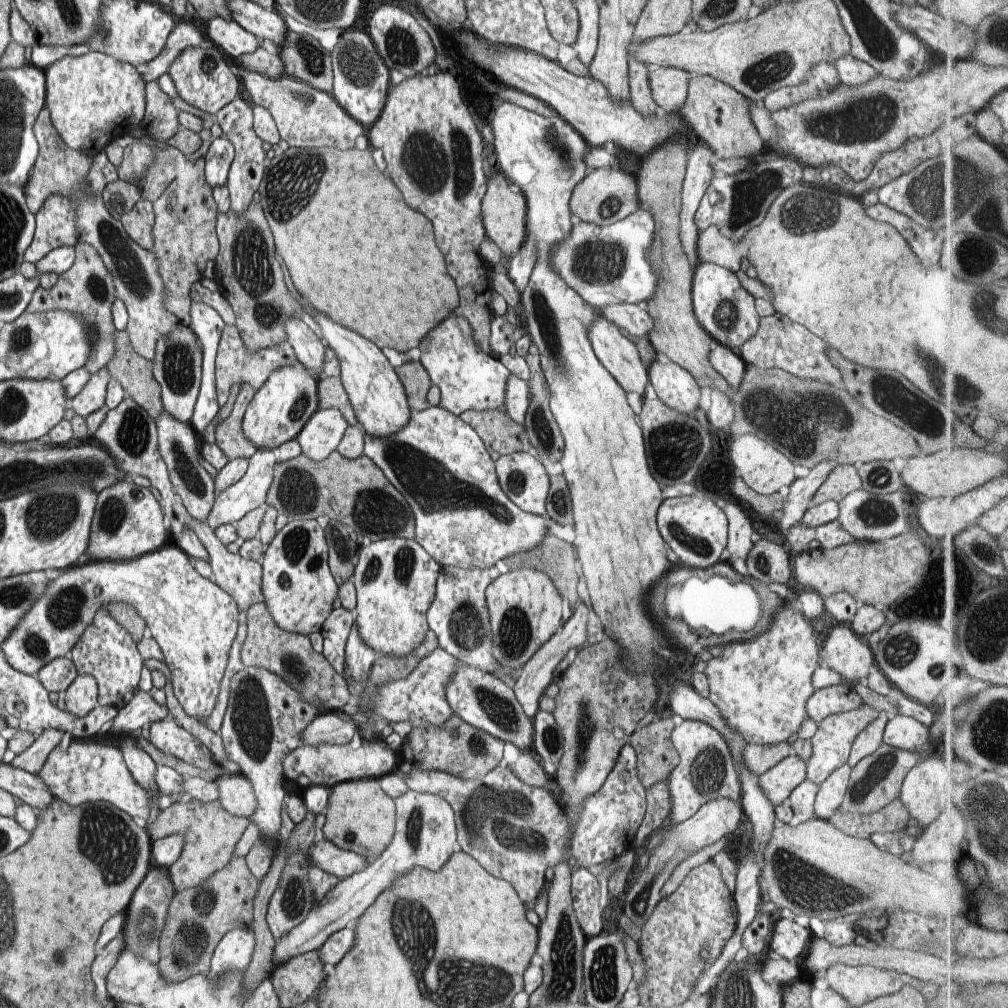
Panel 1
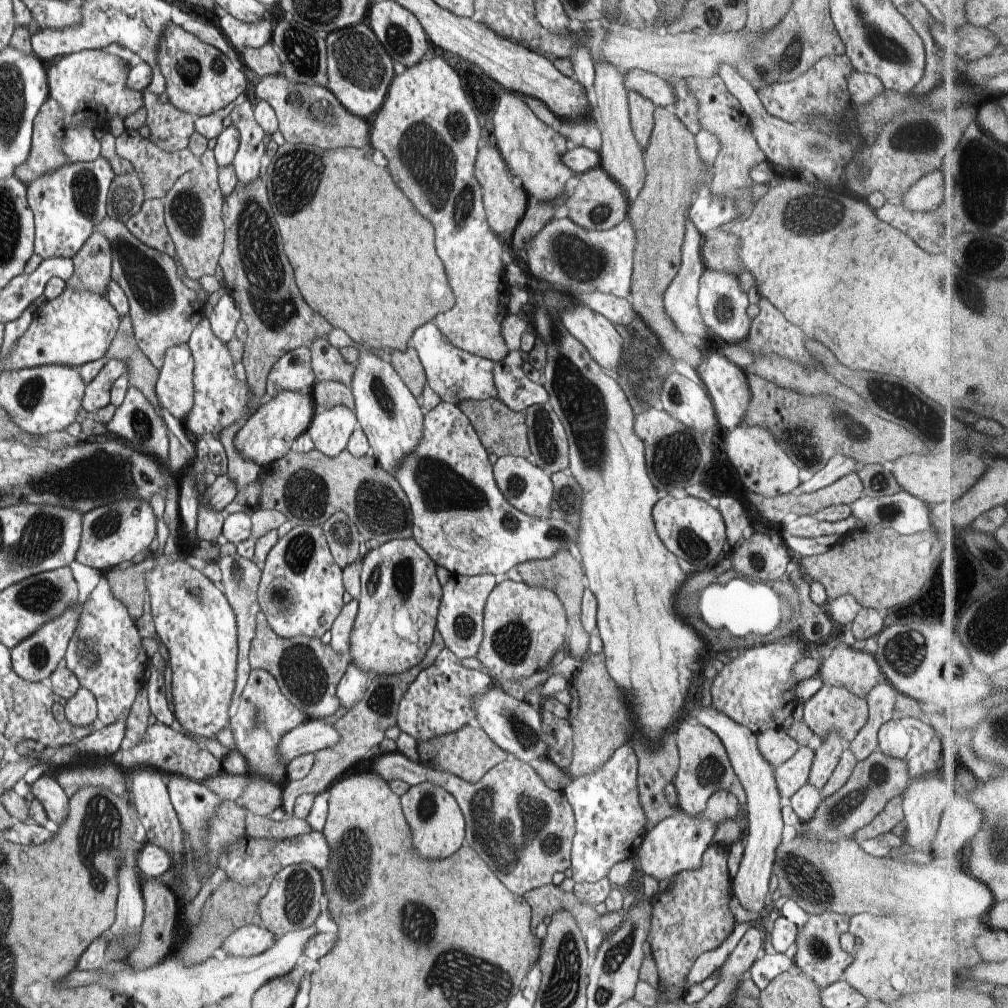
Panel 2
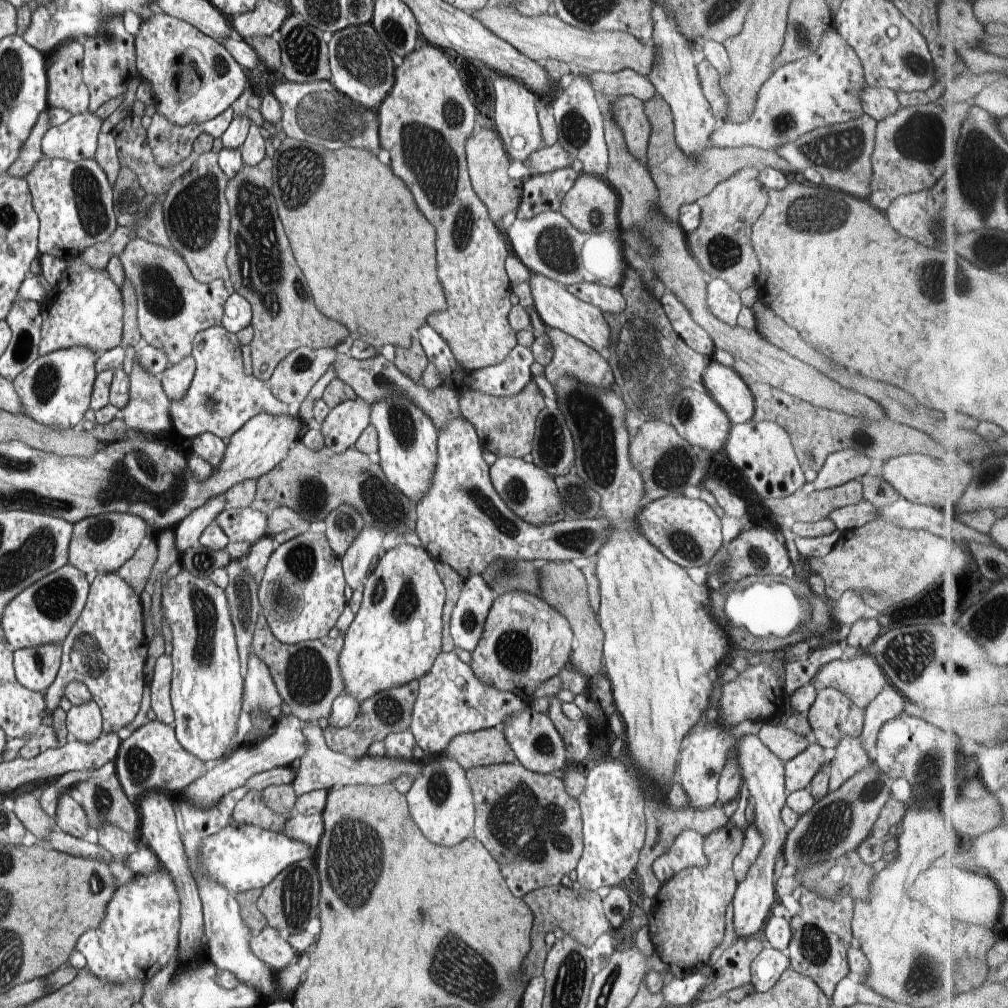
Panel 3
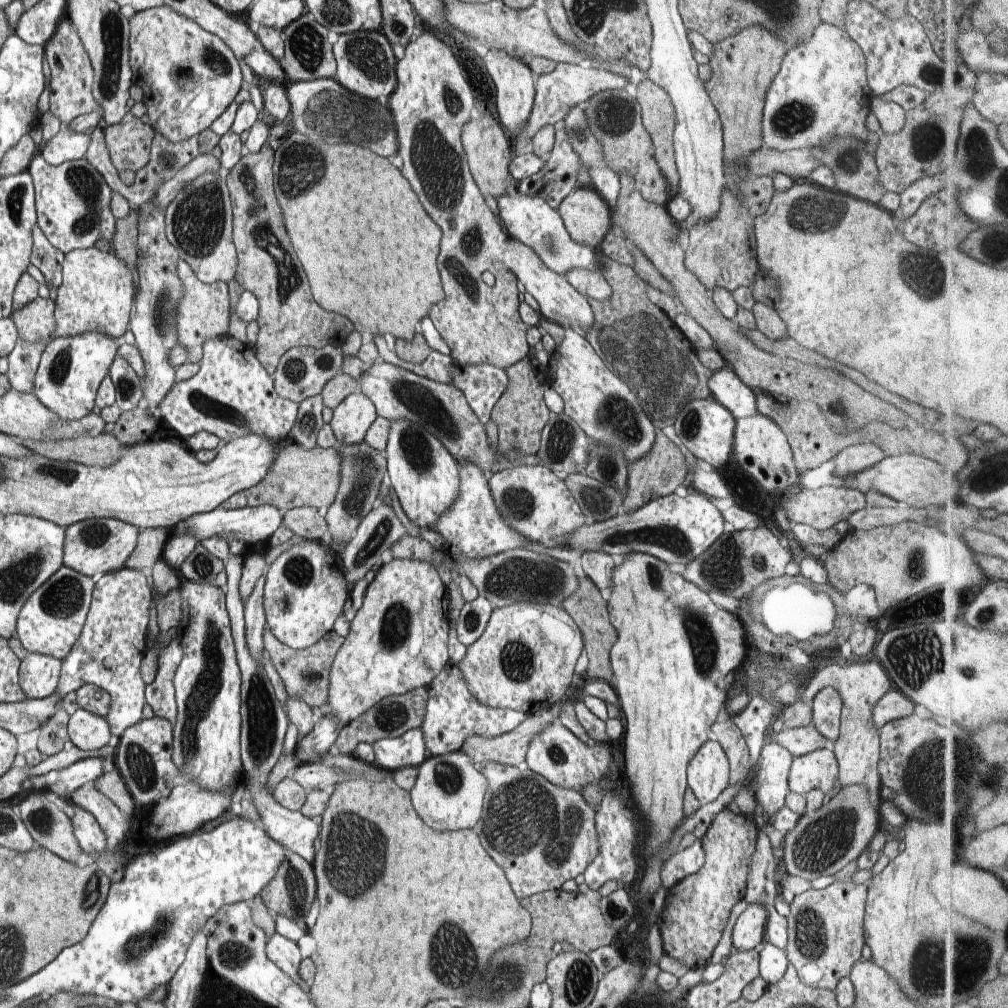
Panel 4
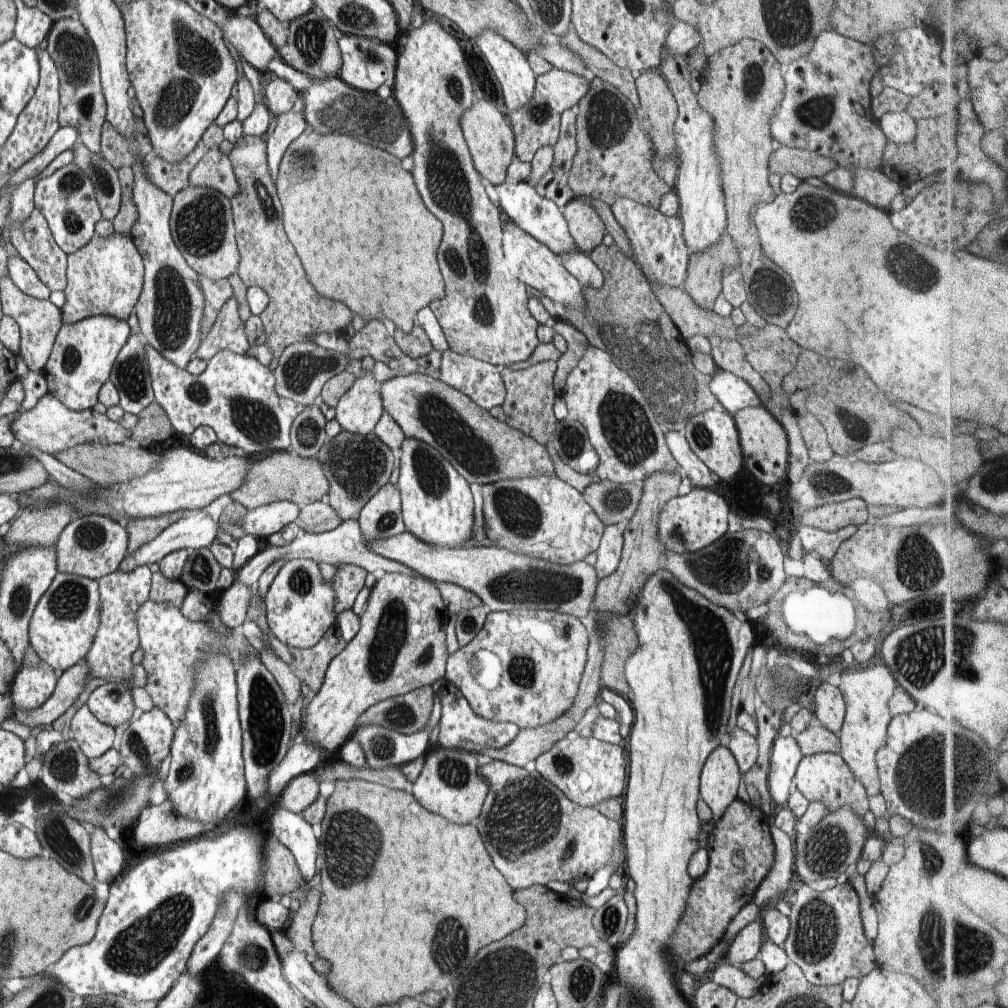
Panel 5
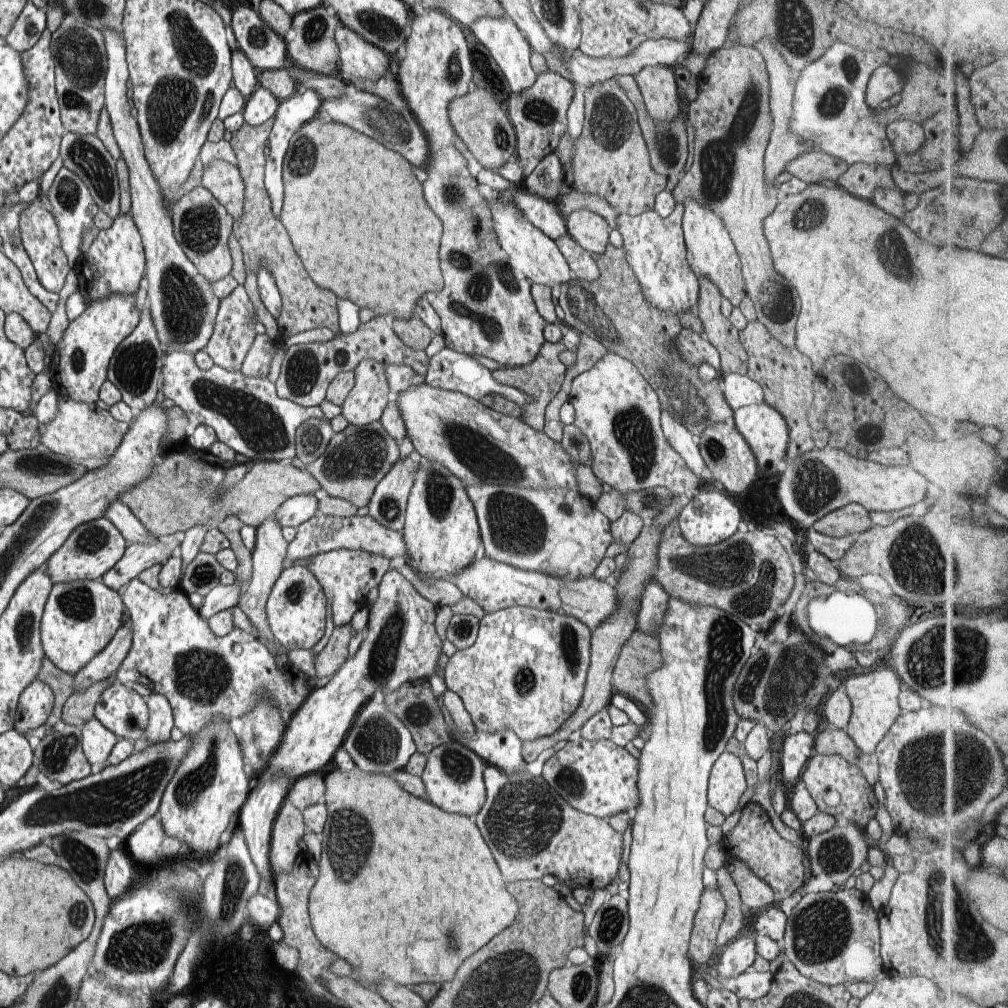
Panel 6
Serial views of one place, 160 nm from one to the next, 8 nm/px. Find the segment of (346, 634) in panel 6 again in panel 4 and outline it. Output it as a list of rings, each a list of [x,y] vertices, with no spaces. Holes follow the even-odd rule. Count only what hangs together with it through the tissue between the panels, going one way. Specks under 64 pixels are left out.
[[[332,630],[312,646],[296,650],[280,642],[278,638],[272,634],[272,631],[264,631],[263,645],[267,656],[271,658],[275,669],[279,672],[279,675],[284,681],[288,696],[298,697],[312,708],[314,706],[323,707],[327,702],[329,693],[329,672],[336,653],[342,646],[344,639],[344,637],[339,636]]]

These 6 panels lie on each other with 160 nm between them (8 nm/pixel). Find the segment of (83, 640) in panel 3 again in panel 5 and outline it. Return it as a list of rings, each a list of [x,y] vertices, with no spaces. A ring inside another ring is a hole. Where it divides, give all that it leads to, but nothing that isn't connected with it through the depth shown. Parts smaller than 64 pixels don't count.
[[[141,566],[133,571],[123,573],[114,571],[100,582],[101,591],[101,626],[97,630],[93,648],[89,650],[84,661],[91,670],[91,678],[103,678],[108,683],[122,683],[131,677],[132,654],[139,647],[139,632],[136,613],[144,601],[149,599],[151,576],[154,568]]]

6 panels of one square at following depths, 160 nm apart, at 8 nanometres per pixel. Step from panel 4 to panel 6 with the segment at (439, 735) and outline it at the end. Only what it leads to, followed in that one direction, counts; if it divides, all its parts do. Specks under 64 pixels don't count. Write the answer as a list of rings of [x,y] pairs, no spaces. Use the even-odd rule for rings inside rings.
[[[448,689],[444,694],[444,704],[450,711],[452,722],[456,725],[456,732],[451,732],[452,739],[473,750],[484,762],[501,768],[507,773],[519,773],[526,770],[523,757],[523,742],[512,731],[495,732],[493,735],[479,731],[471,721],[470,715],[464,706],[463,700],[453,690]]]

